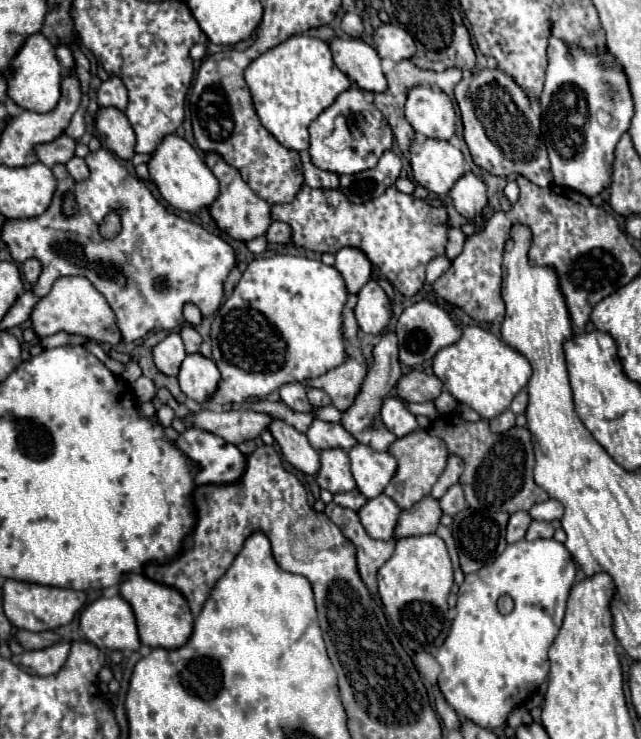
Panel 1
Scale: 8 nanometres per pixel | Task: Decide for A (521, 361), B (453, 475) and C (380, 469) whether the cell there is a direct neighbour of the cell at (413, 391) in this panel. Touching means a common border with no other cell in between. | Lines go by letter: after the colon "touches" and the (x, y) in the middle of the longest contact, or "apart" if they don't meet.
A: touches (439, 379)
B: apart
C: apart

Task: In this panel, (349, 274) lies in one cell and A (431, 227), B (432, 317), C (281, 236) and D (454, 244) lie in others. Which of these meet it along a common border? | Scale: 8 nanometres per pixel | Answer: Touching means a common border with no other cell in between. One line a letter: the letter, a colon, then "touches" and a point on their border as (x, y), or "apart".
A: touches (356, 248)
B: apart
C: apart
D: apart

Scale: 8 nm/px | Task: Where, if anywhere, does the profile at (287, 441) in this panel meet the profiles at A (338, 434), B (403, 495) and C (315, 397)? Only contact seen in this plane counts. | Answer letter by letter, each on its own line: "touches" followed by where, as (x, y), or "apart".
A: touches (310, 443)
B: apart
C: apart

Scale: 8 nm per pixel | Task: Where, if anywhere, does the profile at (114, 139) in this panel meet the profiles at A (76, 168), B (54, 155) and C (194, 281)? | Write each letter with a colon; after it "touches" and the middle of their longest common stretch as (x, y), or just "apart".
A: apart
B: apart
C: touches (111, 152)

